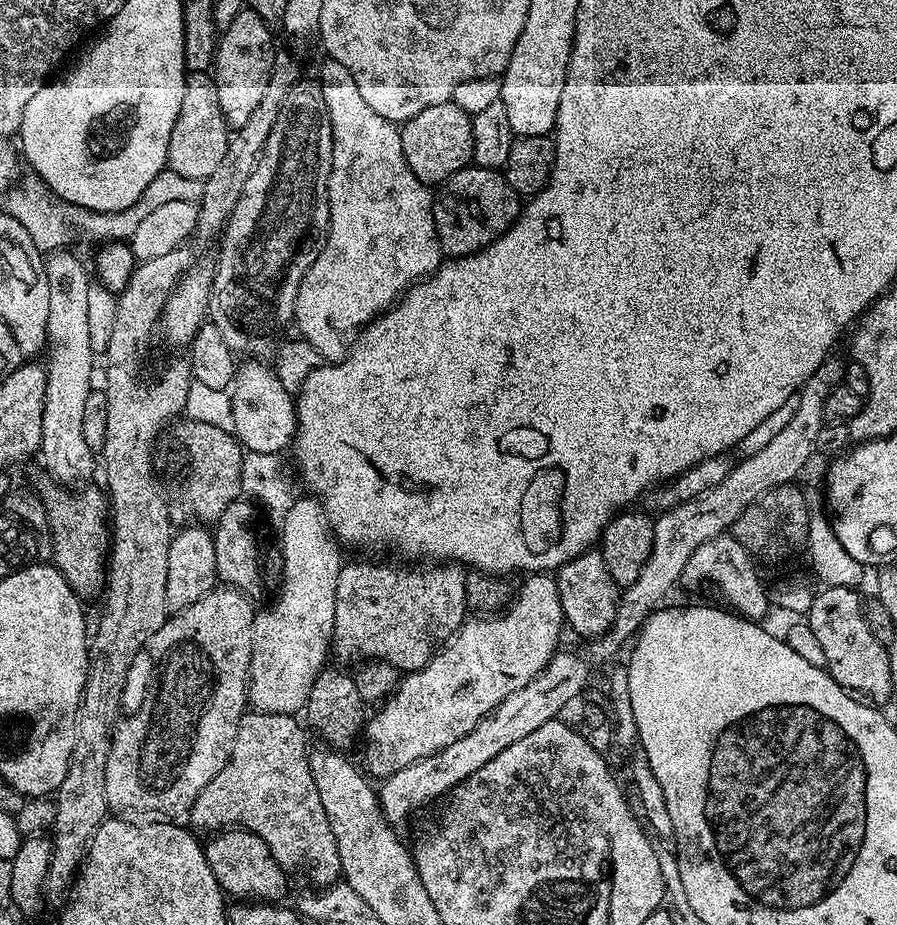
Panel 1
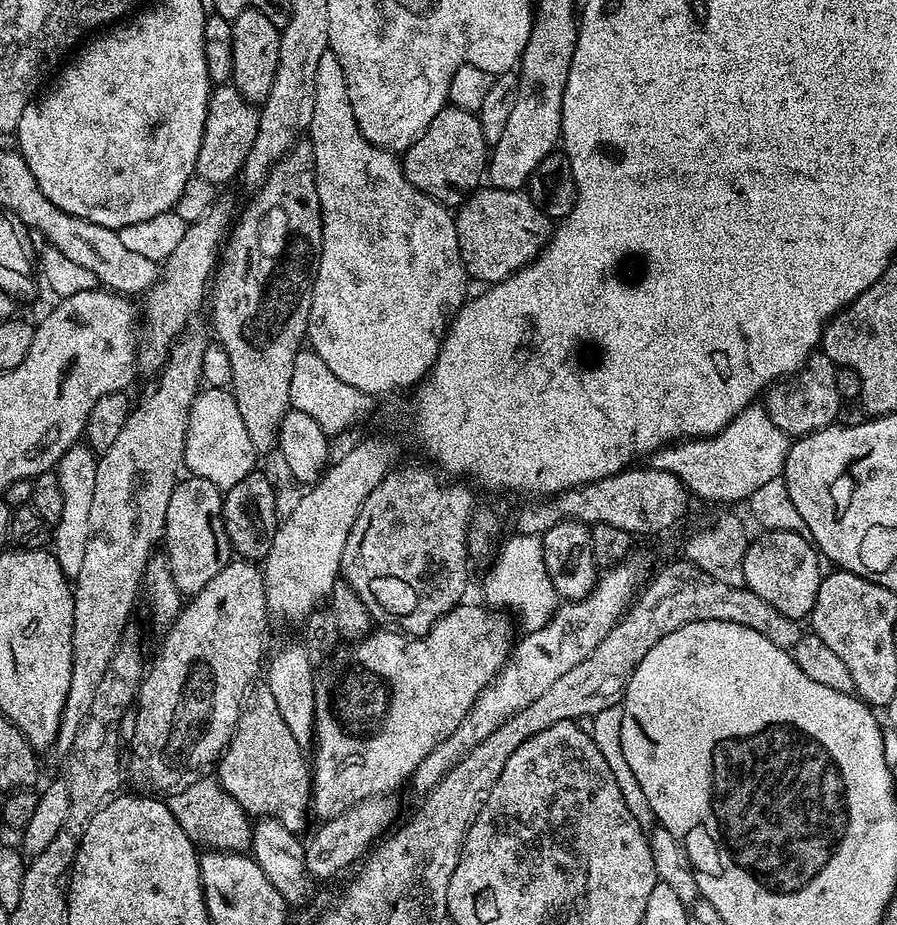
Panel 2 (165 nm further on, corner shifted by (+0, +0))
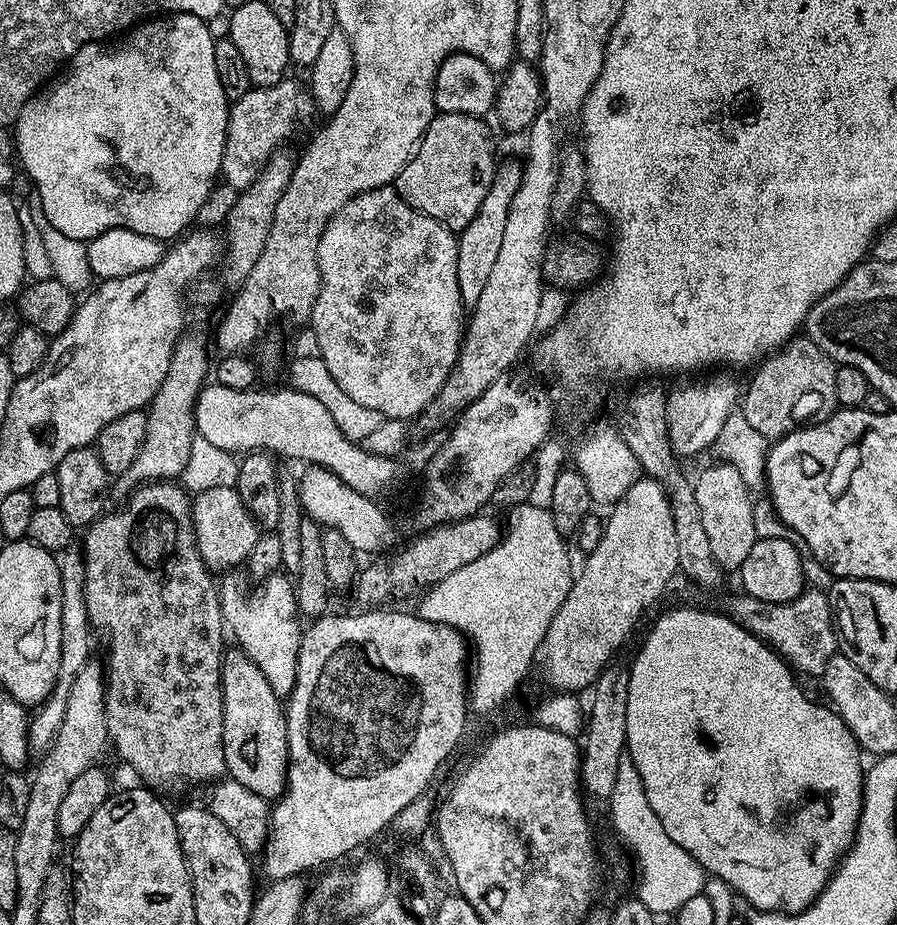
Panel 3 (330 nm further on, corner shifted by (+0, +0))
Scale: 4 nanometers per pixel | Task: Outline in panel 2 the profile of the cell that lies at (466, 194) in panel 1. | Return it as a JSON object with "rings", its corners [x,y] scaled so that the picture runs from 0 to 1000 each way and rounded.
{"rings":[[[547,201],[532,203],[507,226],[506,237],[517,291],[527,304],[541,303],[544,309],[560,305],[596,281],[618,250],[616,239],[595,223],[588,206]]]}

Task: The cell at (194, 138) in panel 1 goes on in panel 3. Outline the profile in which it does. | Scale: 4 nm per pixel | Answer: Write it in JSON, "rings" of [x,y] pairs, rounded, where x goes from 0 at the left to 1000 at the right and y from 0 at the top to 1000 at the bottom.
{"rings":[[[318,84],[305,93],[288,95],[282,93],[270,106],[258,109],[252,136],[252,162],[247,162],[245,190],[249,198],[259,203],[271,205],[294,183],[294,176],[303,165],[313,159],[315,151],[326,147],[326,142],[338,130],[350,125],[347,98],[330,86]]]}

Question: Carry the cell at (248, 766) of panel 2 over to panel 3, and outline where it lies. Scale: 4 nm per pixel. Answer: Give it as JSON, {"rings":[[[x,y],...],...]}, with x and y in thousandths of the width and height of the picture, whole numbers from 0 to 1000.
{"rings":[[[266,698],[249,706],[245,741],[250,747],[247,802],[252,835],[298,867],[315,861],[321,851],[321,776],[313,754],[301,746],[292,724]]]}

